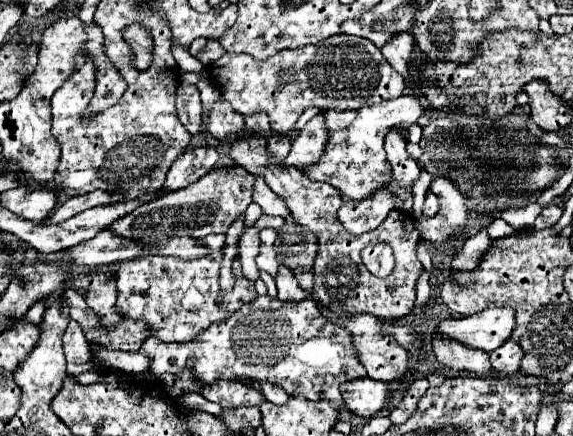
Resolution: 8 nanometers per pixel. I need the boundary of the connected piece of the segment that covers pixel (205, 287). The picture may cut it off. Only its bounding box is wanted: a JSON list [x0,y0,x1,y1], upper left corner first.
[117,250,257,342]

